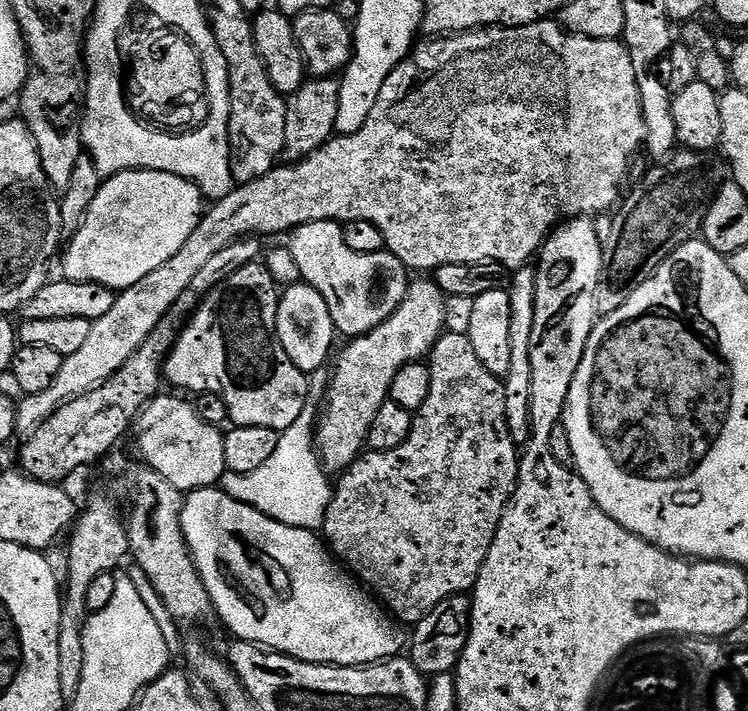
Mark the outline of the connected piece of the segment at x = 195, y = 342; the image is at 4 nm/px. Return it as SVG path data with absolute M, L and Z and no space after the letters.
M257 262L250 266L242 266L242 270L230 274L230 278L226 278L226 282L219 284L215 292L201 299L200 303L196 305L196 311L191 313L190 319L181 327L176 342L164 361L162 376L167 383L169 380L170 383L177 384L178 387L192 392L191 394L212 392L215 396L220 396L222 402L226 402L229 421L237 428L242 426L266 426L270 430L282 433L290 426L294 426L294 422L298 422L302 410L309 407L310 380L306 373L298 370L298 366L294 366L294 362L290 362L290 354L286 354L286 350L282 350L282 342L276 333L276 319L278 318L278 306L280 305L282 292L276 283L275 275L271 271L267 272L262 265L263 263Z

